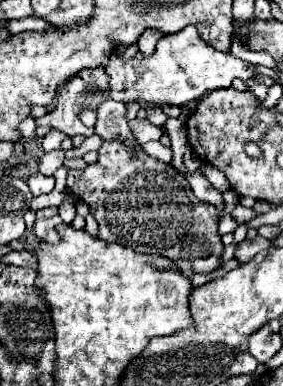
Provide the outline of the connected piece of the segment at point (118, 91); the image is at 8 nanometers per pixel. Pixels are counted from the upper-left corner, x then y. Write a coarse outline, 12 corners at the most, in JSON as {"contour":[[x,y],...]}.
{"contour":[[187,26],[105,67],[111,98],[187,104],[257,66]]}

